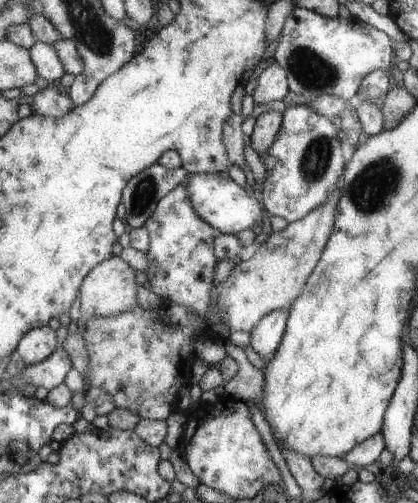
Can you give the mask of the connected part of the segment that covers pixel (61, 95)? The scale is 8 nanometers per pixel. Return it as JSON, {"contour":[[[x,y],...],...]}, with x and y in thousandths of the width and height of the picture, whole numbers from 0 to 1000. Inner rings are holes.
{"contour":[[[144,163],[120,165],[110,175],[91,179],[72,199],[74,229],[146,235],[167,227],[182,213],[163,183],[144,181]]]}

